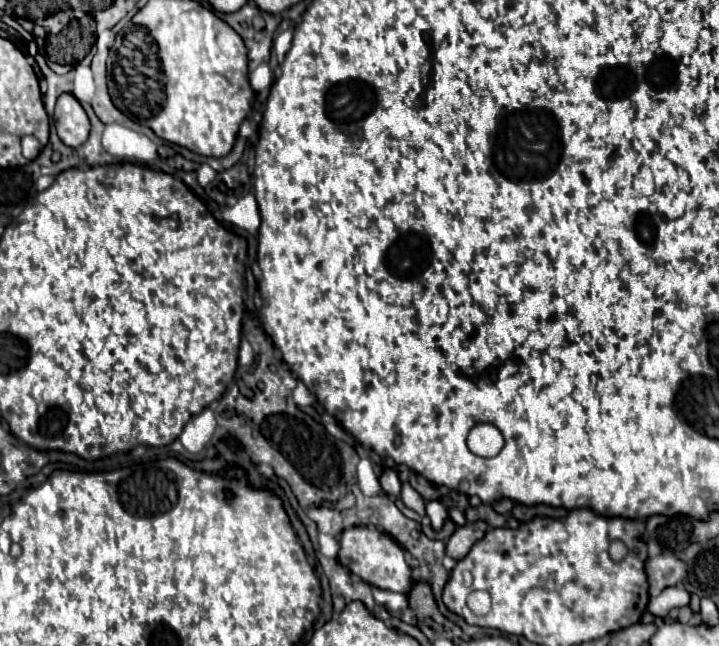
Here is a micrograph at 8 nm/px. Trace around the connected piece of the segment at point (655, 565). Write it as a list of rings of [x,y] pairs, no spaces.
[[[659,554],[647,558],[645,572],[649,580],[649,594],[657,596],[663,588],[679,584],[687,576],[687,566],[673,554]]]

